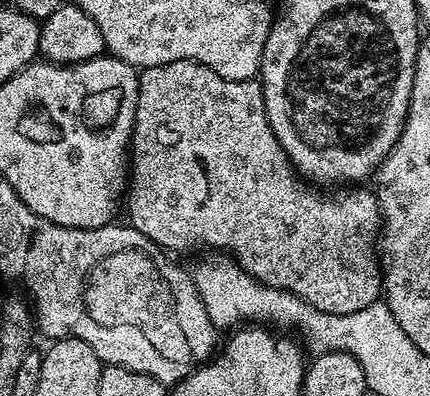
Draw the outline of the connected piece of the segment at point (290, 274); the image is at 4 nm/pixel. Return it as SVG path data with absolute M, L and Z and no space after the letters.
M188 59L181 61L173 61L165 65L157 65L156 67L145 67L138 72L139 76L139 96L137 97L137 109L135 110L135 128L131 130L131 146L129 148L129 186L125 192L125 211L127 207L127 215L130 226L137 228L141 233L145 233L145 237L149 237L149 241L153 241L158 247L166 249L168 252L174 251L191 251L194 247L207 246L207 249L214 249L219 253L226 253L232 256L236 263L239 263L246 269L250 275L257 281L261 281L270 287L276 287L282 291L293 293L297 297L301 297L301 301L305 301L309 305L313 305L313 309L321 309L321 313L357 313L357 309L365 309L365 305L373 305L380 302L383 295L383 272L379 265L379 256L377 254L377 244L379 241L379 233L381 230L381 212L379 210L379 201L375 198L370 190L359 191L363 189L355 189L352 195L347 195L344 199L339 199L336 203L326 203L319 195L307 191L308 184L304 182L298 171L291 166L287 160L287 155L281 149L281 145L277 141L277 137L273 133L273 129L269 125L269 117L265 117L265 101L263 100L263 85L258 78L246 79L245 81L229 81L223 79L213 69L209 69L200 63L194 63Z

